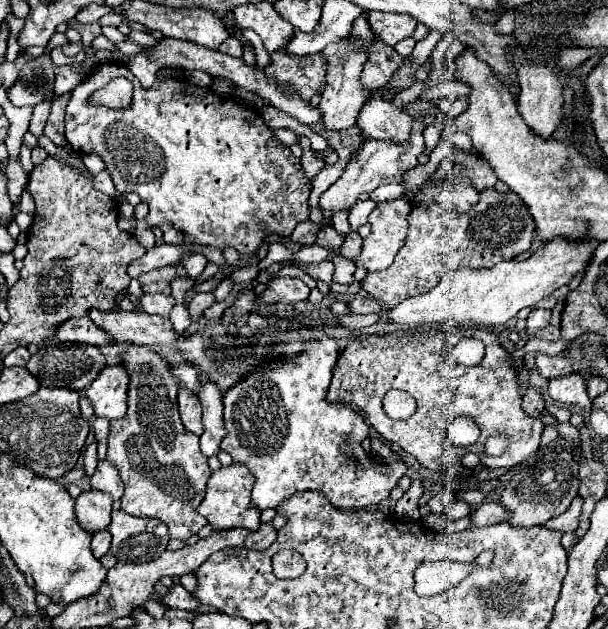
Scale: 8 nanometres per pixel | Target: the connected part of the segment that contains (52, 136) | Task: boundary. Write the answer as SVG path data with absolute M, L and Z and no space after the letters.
M71 92L59 96L53 106L51 106L51 114L47 118L47 124L45 124L45 136L49 138L55 145L66 148L69 152L72 152L70 144L65 138L65 108L67 108L67 102L71 100Z

